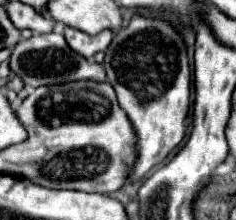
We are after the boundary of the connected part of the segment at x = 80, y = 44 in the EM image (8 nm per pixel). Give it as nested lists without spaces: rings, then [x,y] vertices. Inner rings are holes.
[[[66,28],[64,30],[64,36],[66,36],[66,42],[68,46],[82,54],[84,58],[92,58],[96,52],[100,50],[106,50],[110,40],[112,40],[112,34],[110,30],[102,30],[102,34],[96,34],[96,36],[90,36],[86,32],[80,32],[80,30],[74,30],[74,28]]]

